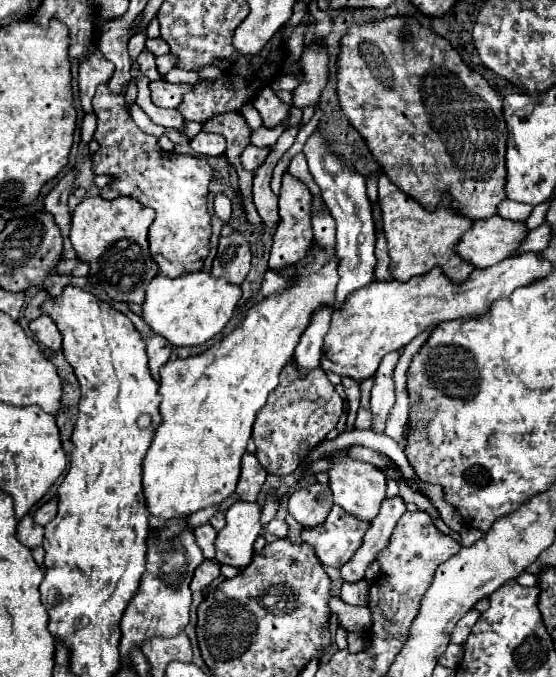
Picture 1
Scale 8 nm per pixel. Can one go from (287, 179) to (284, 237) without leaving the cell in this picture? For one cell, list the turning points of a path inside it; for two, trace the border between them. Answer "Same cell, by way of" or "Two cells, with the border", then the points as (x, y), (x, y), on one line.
Same cell, by way of (288, 219)

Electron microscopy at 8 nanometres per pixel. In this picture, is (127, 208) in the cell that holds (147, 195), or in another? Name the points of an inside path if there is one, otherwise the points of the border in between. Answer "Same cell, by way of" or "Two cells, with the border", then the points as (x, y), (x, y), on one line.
Two cells, with the border (102, 197), (109, 200), (121, 196), (131, 197), (138, 201), (138, 203), (151, 207), (156, 212), (156, 218), (150, 227)

